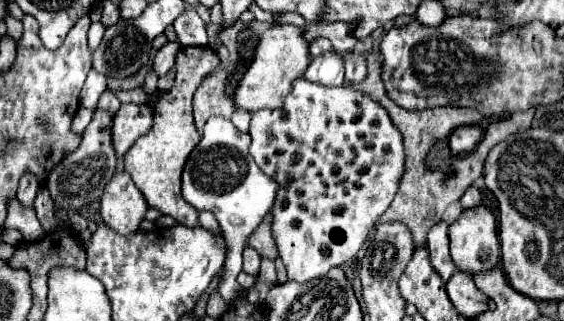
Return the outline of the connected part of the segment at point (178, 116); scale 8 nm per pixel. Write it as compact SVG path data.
M183 47L177 53L177 77L175 85L157 97L153 103L153 125L151 129L135 141L135 145L125 153L125 171L131 175L137 189L145 195L149 207L159 209L163 215L175 217L181 225L195 227L197 211L179 195L179 179L189 153L199 143L199 135L193 123L191 99L199 85L221 65L221 59L211 47Z

